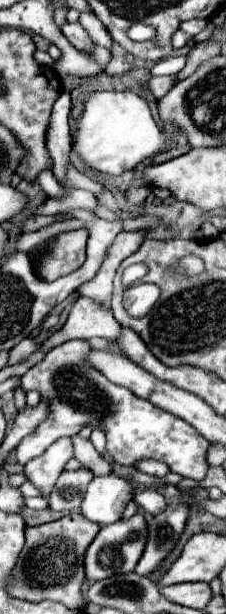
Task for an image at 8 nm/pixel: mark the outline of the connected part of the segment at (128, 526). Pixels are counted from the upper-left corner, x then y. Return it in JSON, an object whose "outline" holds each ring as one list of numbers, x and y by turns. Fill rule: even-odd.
{"outline":[[135,514,129,520,113,522,111,526,103,526,91,546,85,552,85,578,103,580,115,574,133,572,147,544,147,524,141,514]]}

